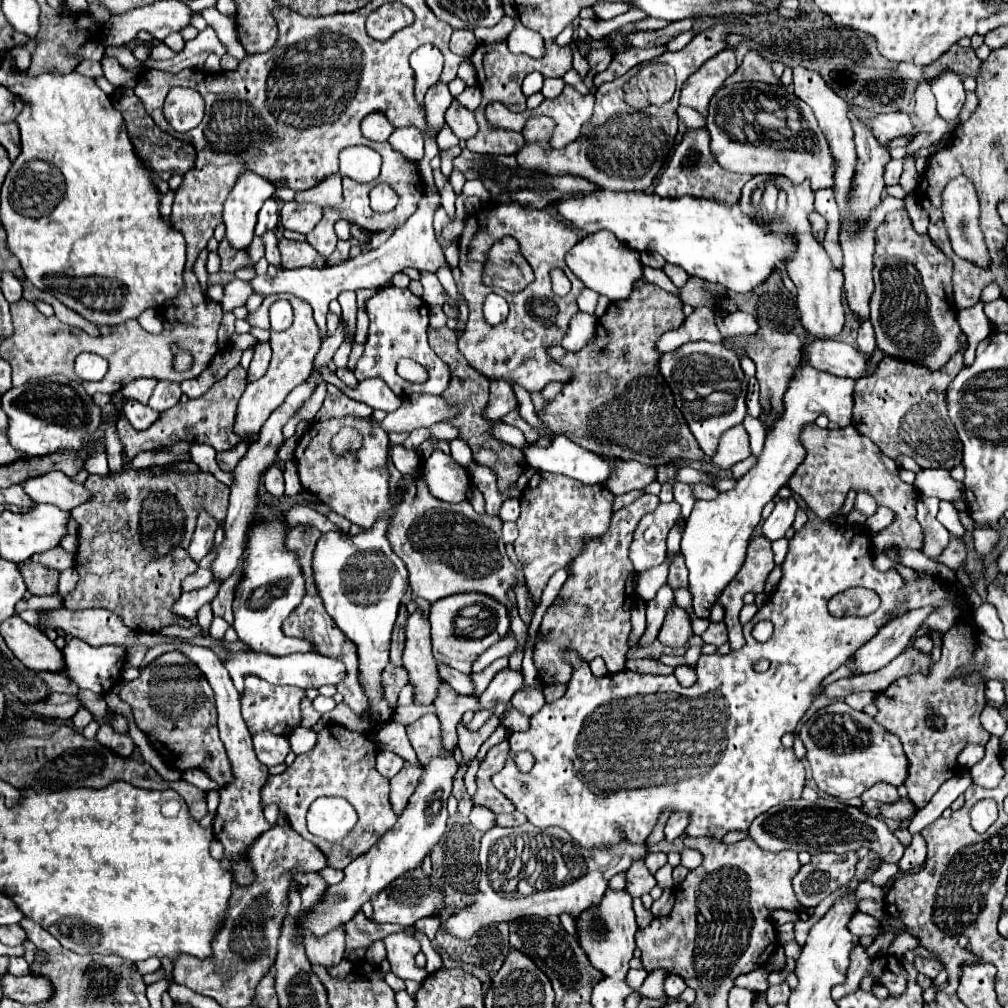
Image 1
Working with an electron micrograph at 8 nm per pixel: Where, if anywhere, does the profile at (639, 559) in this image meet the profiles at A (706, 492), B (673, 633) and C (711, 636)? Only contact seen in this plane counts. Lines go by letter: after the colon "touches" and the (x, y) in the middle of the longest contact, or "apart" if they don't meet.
A: apart
B: apart
C: apart

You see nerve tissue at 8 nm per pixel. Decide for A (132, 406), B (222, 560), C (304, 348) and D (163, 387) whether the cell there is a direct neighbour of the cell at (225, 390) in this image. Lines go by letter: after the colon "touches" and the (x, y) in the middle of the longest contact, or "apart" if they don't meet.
A: touches (149, 426)
B: touches (255, 441)
C: touches (236, 415)
D: touches (170, 407)

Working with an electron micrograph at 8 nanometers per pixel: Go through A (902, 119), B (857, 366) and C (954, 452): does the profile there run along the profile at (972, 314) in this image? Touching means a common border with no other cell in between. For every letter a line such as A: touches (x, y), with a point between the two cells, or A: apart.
A: apart
B: apart
C: touches (962, 359)

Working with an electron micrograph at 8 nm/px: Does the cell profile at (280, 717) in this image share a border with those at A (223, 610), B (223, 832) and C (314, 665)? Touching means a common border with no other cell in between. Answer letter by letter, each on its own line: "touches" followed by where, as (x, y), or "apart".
A: apart
B: touches (243, 717)
C: touches (266, 680)

